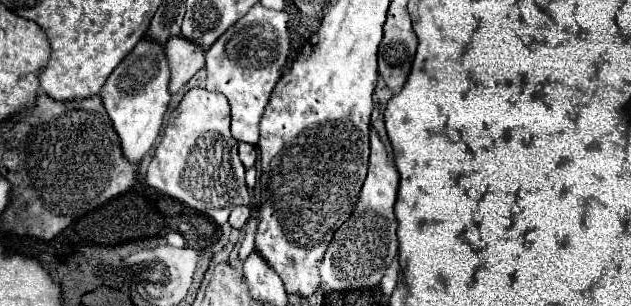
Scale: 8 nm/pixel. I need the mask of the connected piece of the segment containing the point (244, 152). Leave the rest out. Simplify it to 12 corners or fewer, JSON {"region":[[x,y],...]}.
{"region":[[239,143],[239,157],[245,169],[255,165],[255,147]]}

